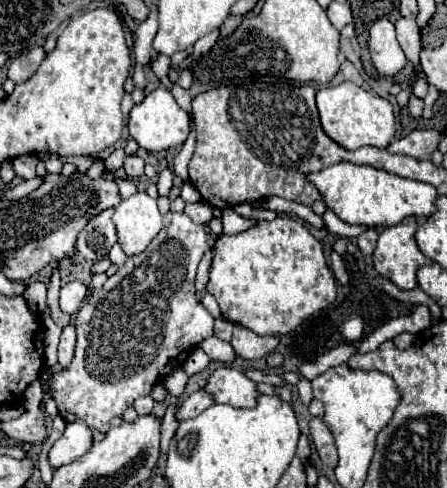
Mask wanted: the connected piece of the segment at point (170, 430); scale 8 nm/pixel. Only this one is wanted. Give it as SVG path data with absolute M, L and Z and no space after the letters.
M168 407L164 419L162 419L162 435L160 435L160 453L166 455L168 453L168 443L174 437L176 429L178 429L178 421L174 419L174 411L176 407Z

